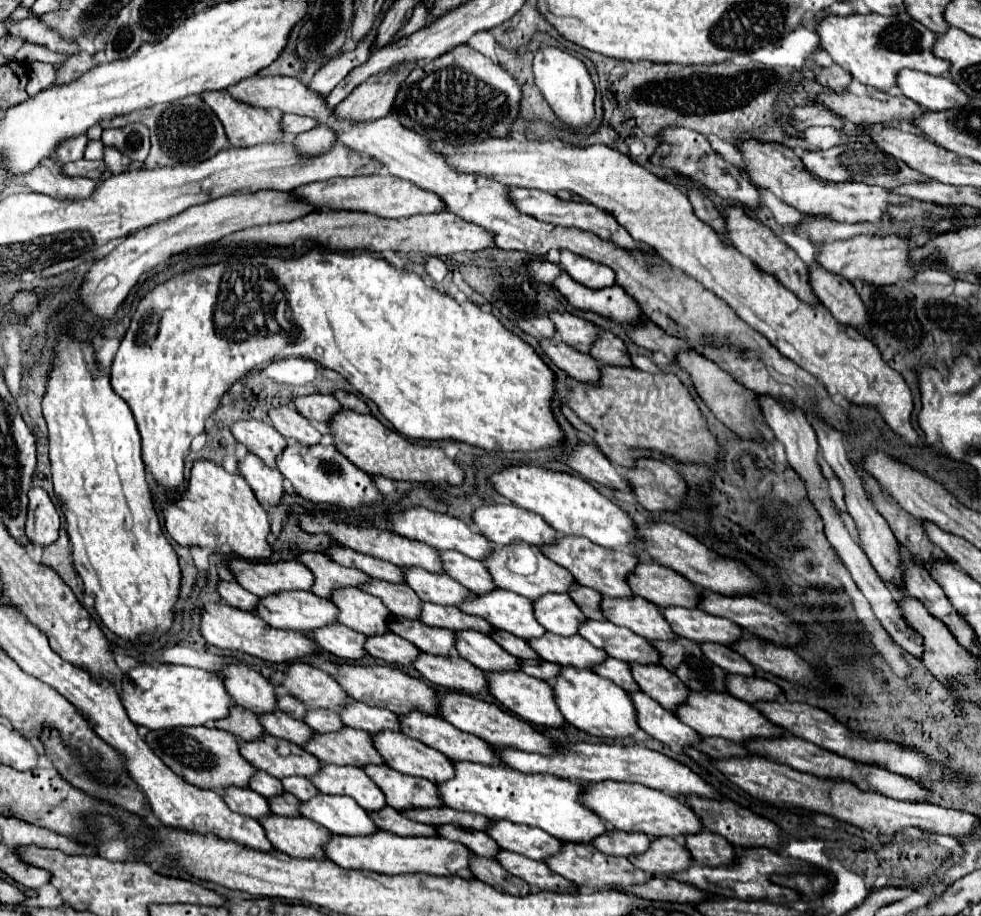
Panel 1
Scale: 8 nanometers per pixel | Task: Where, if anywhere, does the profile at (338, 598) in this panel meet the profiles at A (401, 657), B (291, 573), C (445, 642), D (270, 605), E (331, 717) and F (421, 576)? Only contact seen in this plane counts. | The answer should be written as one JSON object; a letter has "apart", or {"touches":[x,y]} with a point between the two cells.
{"A":{"touches":[376,635]},"B":"apart","C":{"touches":[388,623]},"D":{"touches":[336,608]},"E":"apart","F":"apart"}

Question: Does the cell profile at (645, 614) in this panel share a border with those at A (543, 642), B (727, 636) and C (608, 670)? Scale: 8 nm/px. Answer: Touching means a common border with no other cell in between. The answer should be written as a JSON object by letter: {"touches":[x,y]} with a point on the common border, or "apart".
{"A":"apart","B":{"touches":[667,622]},"C":"apart"}

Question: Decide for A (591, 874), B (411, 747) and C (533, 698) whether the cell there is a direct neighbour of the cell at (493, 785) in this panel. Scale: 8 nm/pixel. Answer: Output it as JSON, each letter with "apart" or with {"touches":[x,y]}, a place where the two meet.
{"A":{"touches":[575,841]},"B":{"touches":[449,778]},"C":"apart"}

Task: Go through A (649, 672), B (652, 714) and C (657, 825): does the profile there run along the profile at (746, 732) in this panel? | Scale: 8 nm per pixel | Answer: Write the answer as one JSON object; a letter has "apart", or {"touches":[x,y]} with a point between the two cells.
{"A":{"touches":[683,702]},"B":{"touches":[686,724]},"C":"apart"}

